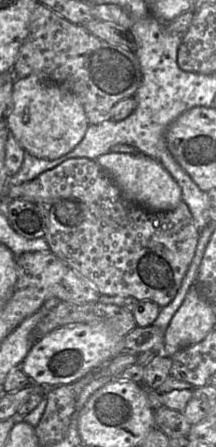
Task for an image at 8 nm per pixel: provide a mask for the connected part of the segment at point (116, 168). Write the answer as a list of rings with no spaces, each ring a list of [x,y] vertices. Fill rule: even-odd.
[[[108,152],[96,161],[111,176],[128,201],[148,211],[172,210],[182,202],[178,183],[161,163],[145,154]]]

